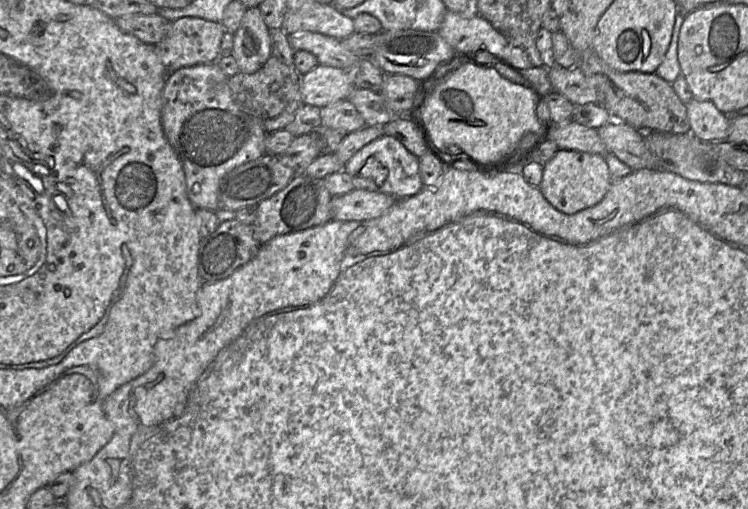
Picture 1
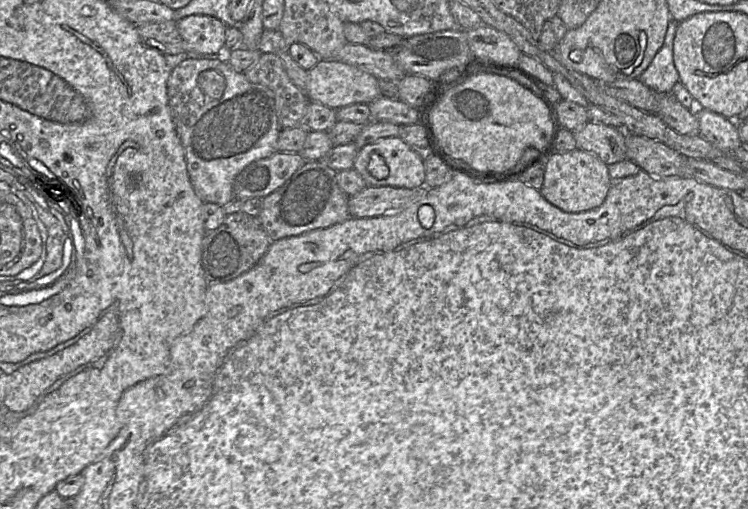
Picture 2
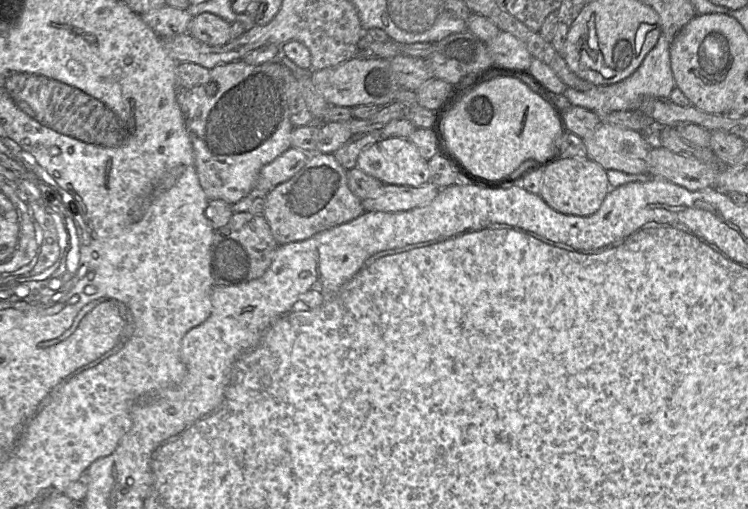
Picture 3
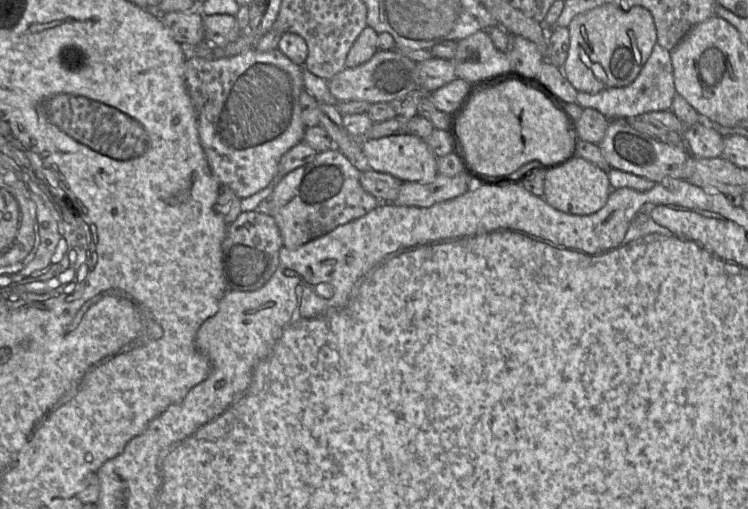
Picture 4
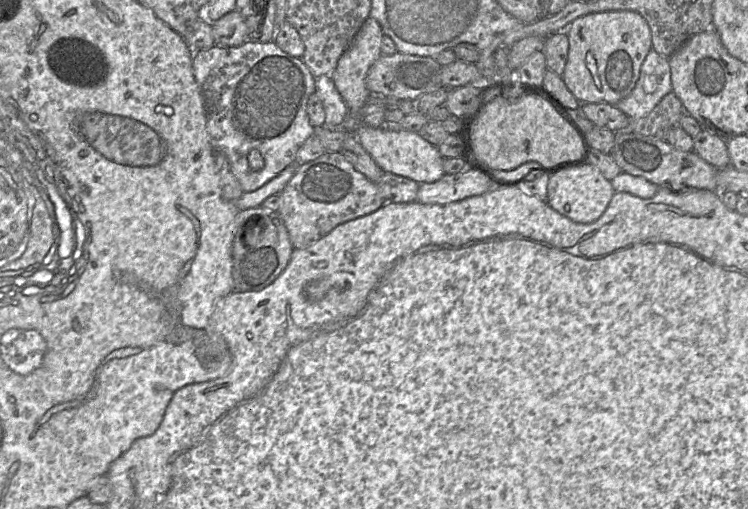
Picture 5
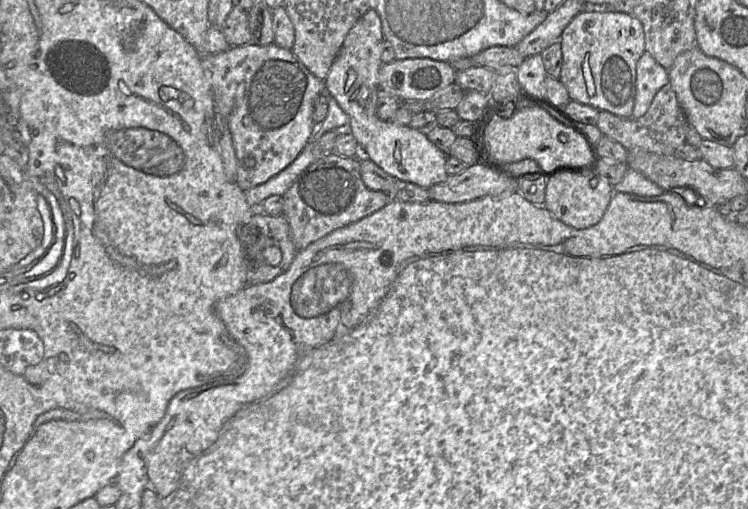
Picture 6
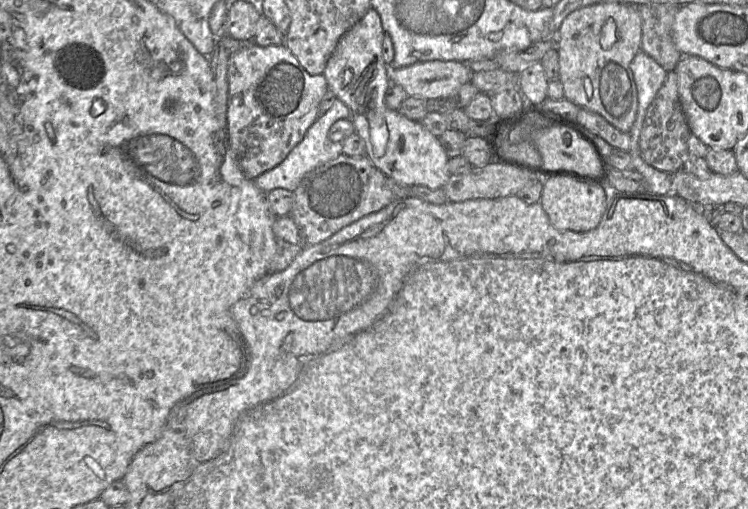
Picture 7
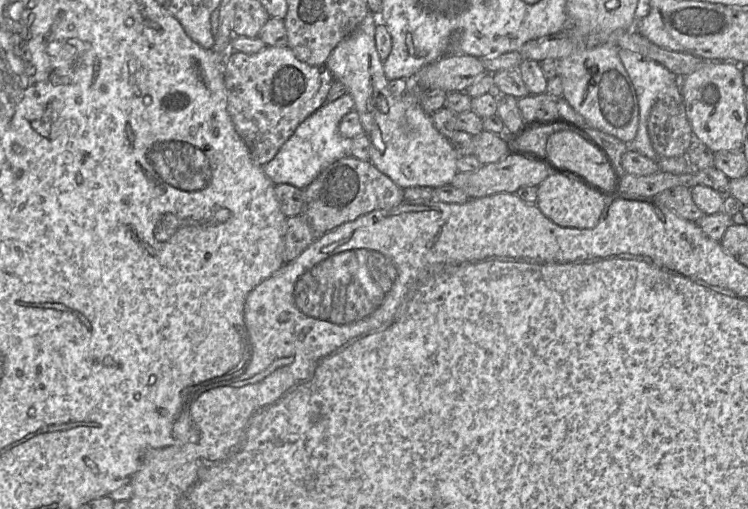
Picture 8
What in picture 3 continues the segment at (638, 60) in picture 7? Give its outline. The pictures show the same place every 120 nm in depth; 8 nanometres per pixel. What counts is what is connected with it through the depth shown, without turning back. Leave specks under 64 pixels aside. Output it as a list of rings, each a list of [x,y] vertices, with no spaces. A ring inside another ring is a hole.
[[[661,33],[654,48],[649,51],[640,67],[630,77],[611,85],[597,86],[586,91],[567,87],[563,95],[573,106],[584,107],[598,115],[607,115],[614,111],[640,110],[640,106],[646,97],[668,99],[672,90],[676,87],[670,60],[671,43],[672,40]]]

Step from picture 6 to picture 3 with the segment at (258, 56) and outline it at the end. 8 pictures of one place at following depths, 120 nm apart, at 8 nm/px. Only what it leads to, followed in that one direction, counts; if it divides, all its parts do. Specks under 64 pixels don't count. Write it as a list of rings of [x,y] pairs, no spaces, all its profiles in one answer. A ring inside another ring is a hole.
[[[280,59],[261,65],[238,60],[212,69],[195,63],[178,63],[176,99],[192,143],[198,179],[208,200],[224,200],[230,205],[237,203],[254,191],[261,168],[292,147],[291,133],[295,127],[290,120]],[[210,81],[214,81],[218,87],[215,95],[209,95],[206,91]]]

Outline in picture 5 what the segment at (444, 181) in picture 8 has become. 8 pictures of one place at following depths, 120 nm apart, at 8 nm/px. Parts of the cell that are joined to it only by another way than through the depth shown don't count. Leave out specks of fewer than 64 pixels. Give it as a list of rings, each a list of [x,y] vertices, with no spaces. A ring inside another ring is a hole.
[[[369,16],[337,63],[332,80],[345,101],[349,114],[357,113],[367,104],[367,98],[371,93],[366,86],[366,77],[371,66],[382,55],[381,44],[383,36],[380,24],[376,19]],[[359,125],[355,130],[355,136],[383,172],[401,175],[419,184],[435,182],[445,174],[444,158],[438,148],[417,132]]]

